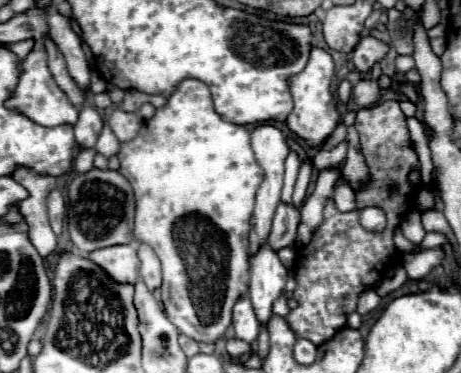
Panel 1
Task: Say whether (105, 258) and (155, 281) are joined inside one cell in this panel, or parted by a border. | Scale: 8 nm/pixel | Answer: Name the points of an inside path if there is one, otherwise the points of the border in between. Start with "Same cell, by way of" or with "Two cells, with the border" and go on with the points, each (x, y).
Two cells, with the border (137, 244), (137, 255), (139, 256), (140, 261), (139, 279)

